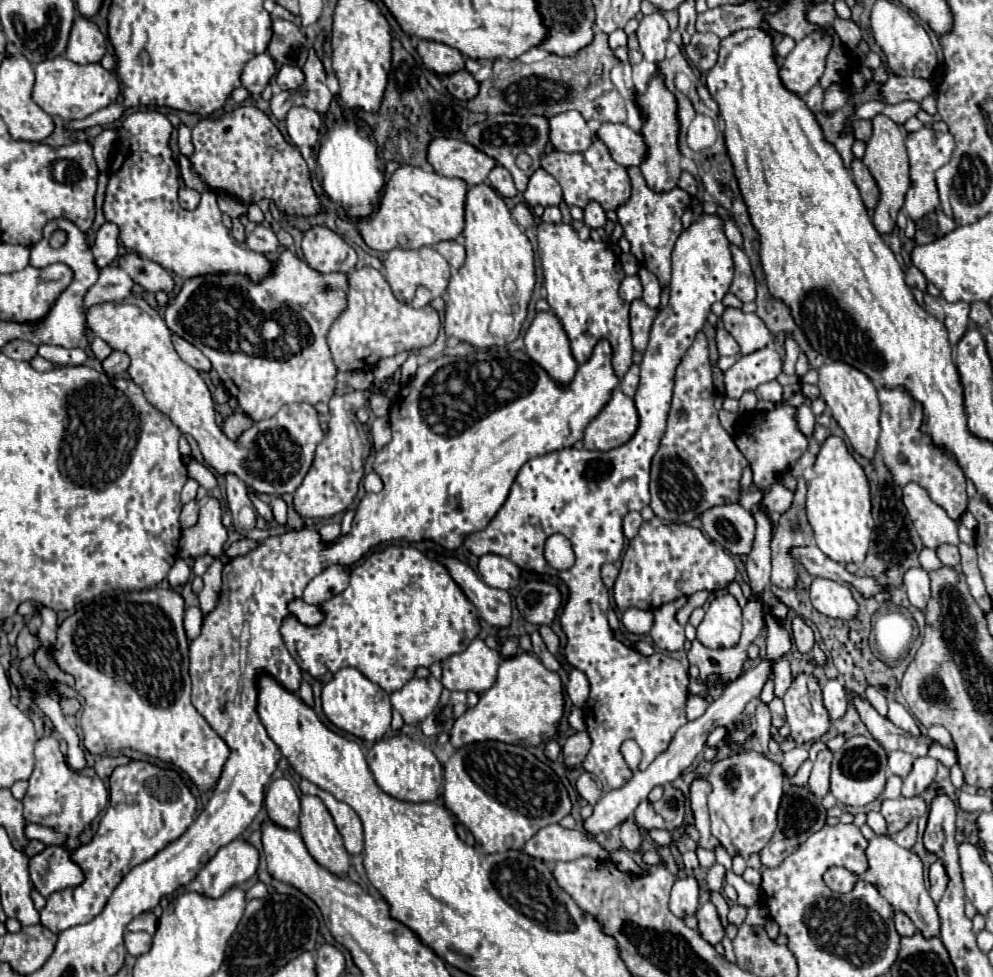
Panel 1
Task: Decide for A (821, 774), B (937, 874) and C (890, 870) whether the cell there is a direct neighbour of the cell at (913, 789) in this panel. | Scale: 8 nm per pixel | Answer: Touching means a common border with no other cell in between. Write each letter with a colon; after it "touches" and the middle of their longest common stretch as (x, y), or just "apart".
A: apart
B: apart
C: apart

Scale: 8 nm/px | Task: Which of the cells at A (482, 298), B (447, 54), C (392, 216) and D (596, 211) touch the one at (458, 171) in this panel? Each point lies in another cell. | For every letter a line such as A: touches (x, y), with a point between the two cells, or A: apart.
A: touches (477, 183)
B: apart
C: touches (448, 177)
D: apart

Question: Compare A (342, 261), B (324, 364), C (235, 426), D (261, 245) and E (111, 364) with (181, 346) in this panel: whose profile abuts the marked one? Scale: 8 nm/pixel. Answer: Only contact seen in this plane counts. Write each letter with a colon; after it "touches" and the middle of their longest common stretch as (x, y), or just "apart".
A: apart
B: touches (195, 346)
C: apart
D: apart
E: apart

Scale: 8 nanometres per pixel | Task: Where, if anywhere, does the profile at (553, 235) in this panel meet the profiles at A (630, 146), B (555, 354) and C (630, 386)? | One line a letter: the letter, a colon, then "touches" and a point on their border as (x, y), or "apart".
A: apart
B: touches (566, 336)
C: touches (626, 372)

